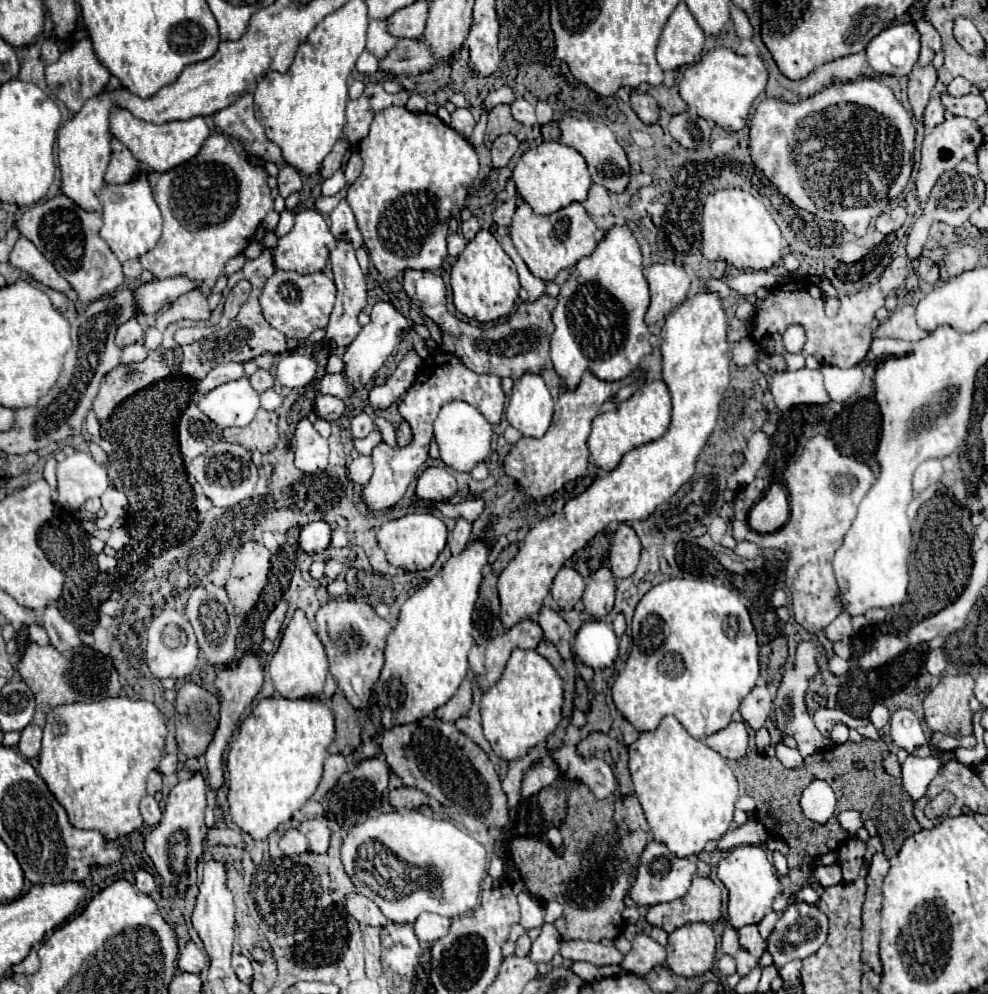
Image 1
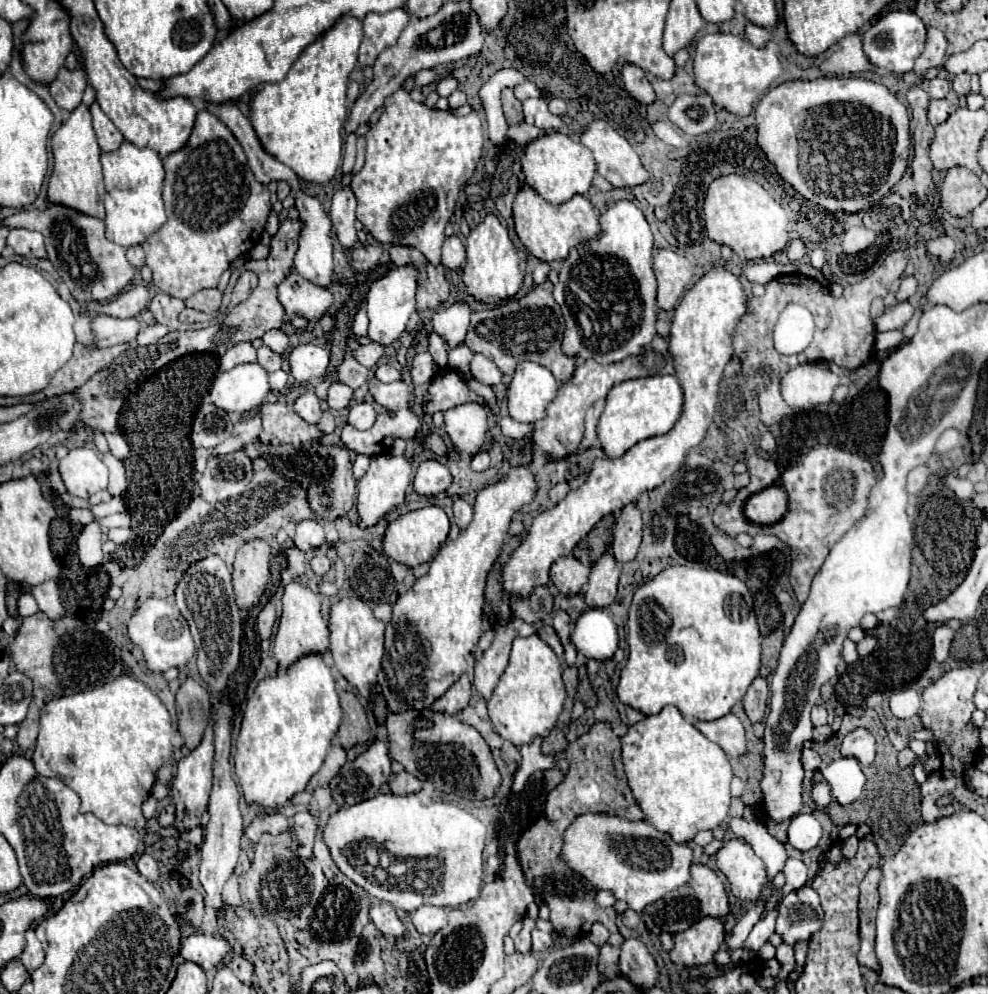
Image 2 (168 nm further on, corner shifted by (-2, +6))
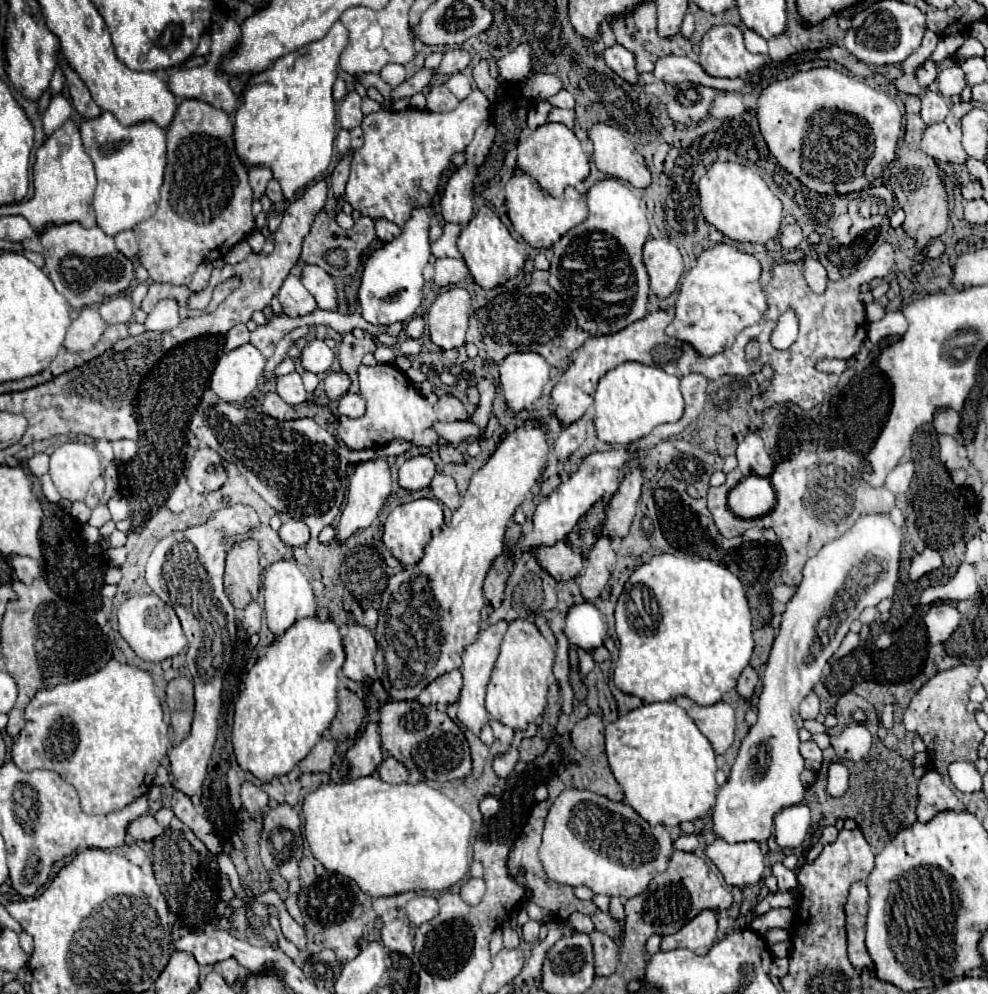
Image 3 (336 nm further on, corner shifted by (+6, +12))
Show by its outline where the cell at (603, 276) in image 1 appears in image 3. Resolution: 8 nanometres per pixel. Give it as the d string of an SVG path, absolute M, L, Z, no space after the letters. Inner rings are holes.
M602 179L594 183L586 193L588 203L588 219L576 227L572 227L566 235L560 237L558 243L552 245L554 257L550 267L550 285L558 291L558 295L570 305L578 327L586 329L590 335L616 333L626 325L646 317L648 313L648 273L642 261L642 245L648 239L648 219L638 195L624 183L622 179Z

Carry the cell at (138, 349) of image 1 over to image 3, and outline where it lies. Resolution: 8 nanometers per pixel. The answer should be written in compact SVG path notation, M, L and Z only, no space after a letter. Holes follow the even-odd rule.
M162 299L148 313L148 319L146 319L144 327L148 331L170 331L182 321L178 311L180 311L180 305L178 305L176 299Z

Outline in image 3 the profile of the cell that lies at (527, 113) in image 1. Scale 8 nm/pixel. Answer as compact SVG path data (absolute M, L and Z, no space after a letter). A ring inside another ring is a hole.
M552 109L548 121L564 123L566 127L574 129L574 125L576 125L576 113L574 113L574 109Z

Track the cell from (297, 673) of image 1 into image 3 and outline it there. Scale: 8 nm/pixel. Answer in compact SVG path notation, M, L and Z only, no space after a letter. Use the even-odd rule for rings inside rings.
M280 559L274 561L264 569L264 601L266 601L266 621L274 637L280 637L298 617L316 615L314 593L310 587L308 577L298 569L294 559Z

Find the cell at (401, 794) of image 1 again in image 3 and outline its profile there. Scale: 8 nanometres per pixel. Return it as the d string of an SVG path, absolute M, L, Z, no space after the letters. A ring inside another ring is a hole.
M386 757L382 761L382 765L378 767L378 775L386 783L406 783L408 781L408 769L394 757Z

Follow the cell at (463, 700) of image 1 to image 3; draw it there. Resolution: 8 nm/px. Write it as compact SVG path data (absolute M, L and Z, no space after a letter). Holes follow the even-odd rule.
M458 669L444 673L442 677L438 677L436 681L432 681L420 695L418 695L418 703L422 705L450 705L458 701L462 689L462 675Z

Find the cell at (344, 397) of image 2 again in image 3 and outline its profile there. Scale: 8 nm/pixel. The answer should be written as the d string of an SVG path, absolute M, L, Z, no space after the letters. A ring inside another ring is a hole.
M328 371L324 377L324 391L330 399L340 399L350 389L350 377L344 371Z

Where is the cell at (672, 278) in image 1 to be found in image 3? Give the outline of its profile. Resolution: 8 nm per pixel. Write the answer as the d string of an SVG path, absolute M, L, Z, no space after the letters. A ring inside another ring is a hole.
M650 237L644 243L644 265L650 275L650 289L660 299L670 297L684 273L684 261L674 243L668 239Z

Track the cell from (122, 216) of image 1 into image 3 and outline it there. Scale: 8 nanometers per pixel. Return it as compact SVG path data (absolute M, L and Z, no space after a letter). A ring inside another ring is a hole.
M106 111L96 119L82 121L80 135L86 153L94 161L98 177L94 195L98 227L106 235L116 235L122 229L132 229L138 221L150 219L160 201L162 175L166 167L166 129L154 121L126 127Z

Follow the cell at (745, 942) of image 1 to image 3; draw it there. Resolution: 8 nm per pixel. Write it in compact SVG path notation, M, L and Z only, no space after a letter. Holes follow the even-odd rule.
M776 957L772 961L772 967L770 967L770 975L774 977L784 977L788 973L788 959L786 957Z

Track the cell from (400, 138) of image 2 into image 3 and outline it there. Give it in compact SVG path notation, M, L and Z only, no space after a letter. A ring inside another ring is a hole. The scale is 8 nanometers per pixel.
M354 75L354 81L378 89L386 99L388 109L366 115L360 125L364 131L364 145L354 153L344 199L368 217L386 217L388 221L402 225L402 221L410 217L410 209L422 205L422 197L426 197L430 205L434 203L442 171L450 167L450 159L456 151L468 147L476 127L488 119L490 101L478 87L474 87L452 113L418 111L412 107L394 113L390 109L390 85L384 83L380 75Z

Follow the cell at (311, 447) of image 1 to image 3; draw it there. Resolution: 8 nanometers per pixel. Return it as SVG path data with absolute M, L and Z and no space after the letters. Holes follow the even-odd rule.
M296 371L276 377L276 393L290 405L300 405L302 401L308 399L302 385L302 377Z

